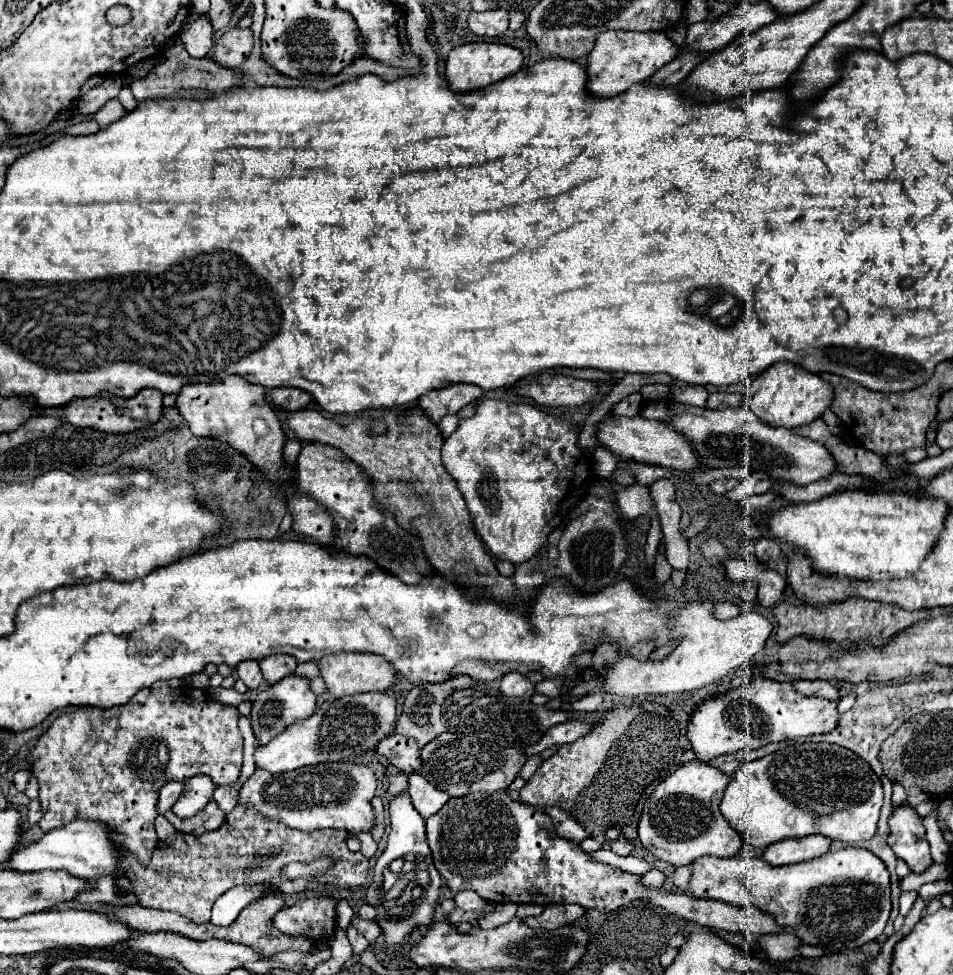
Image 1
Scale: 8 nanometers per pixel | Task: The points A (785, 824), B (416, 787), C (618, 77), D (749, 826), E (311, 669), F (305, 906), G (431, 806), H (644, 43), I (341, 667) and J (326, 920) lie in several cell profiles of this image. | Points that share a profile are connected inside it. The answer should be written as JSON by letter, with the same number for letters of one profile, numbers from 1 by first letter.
{"A":1,"B":2,"C":3,"D":1,"E":4,"F":5,"G":2,"H":3,"I":6,"J":5}

